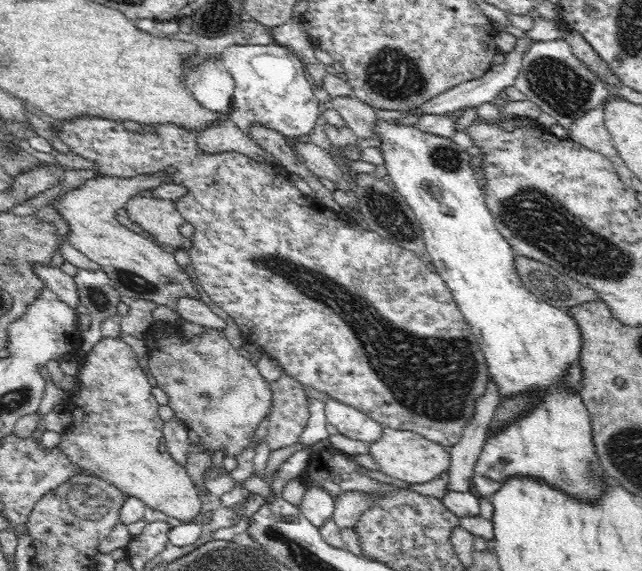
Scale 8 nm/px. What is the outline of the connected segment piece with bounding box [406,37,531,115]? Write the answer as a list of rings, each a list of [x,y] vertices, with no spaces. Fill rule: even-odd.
[[[529,37],[517,38],[517,48],[515,51],[510,54],[505,54],[505,58],[508,59],[510,64],[509,66],[492,64],[492,66],[490,66],[490,70],[484,74],[484,77],[474,78],[474,80],[470,80],[470,82],[462,82],[462,84],[458,84],[458,86],[454,86],[454,88],[450,88],[450,90],[442,92],[440,96],[436,96],[436,98],[428,100],[426,104],[420,104],[420,106],[416,106],[416,108],[406,111],[415,115],[446,115],[448,112],[454,112],[454,110],[474,112],[487,111],[490,106],[495,105],[501,97],[504,97],[504,90],[506,90],[506,88],[514,86],[514,80],[516,80],[516,76],[518,76],[520,72],[520,66],[518,63],[515,64],[515,62],[523,56],[523,53],[528,49],[530,41]]]

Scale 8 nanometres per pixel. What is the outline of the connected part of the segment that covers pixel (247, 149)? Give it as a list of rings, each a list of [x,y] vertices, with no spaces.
[[[224,119],[218,125],[200,130],[198,149],[208,154],[216,154],[218,151],[236,151],[240,154],[246,154],[254,160],[266,158],[266,151],[258,148],[256,143],[245,134],[232,119]]]

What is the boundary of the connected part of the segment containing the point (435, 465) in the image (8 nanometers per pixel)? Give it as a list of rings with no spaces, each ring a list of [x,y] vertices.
[[[383,427],[380,438],[368,443],[368,447],[370,456],[380,465],[380,471],[384,475],[408,484],[438,480],[443,473],[446,474],[451,464],[447,447],[403,428]]]

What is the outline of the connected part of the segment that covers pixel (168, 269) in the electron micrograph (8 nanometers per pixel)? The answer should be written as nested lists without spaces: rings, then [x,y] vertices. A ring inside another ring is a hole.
[[[154,172],[138,174],[132,178],[96,176],[66,192],[63,199],[55,202],[55,207],[64,222],[68,223],[68,237],[72,246],[98,263],[123,297],[156,302],[176,310],[176,301],[180,297],[199,298],[190,276],[176,263],[173,253],[166,250],[164,245],[136,234],[116,217],[134,194],[147,193],[158,187],[165,182],[166,175]]]

